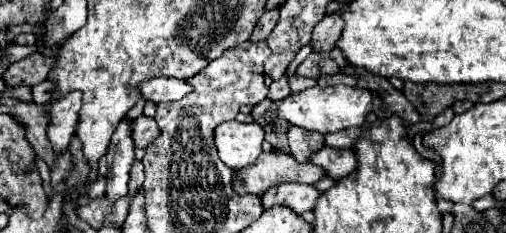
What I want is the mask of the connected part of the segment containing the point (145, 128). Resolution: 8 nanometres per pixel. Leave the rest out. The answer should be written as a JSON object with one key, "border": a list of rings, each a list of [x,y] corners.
{"border":[[[141,115],[131,123],[131,137],[133,137],[135,147],[145,149],[149,143],[153,143],[157,133],[159,133],[159,129],[157,129],[157,125],[155,125],[155,121],[151,117]]]}

